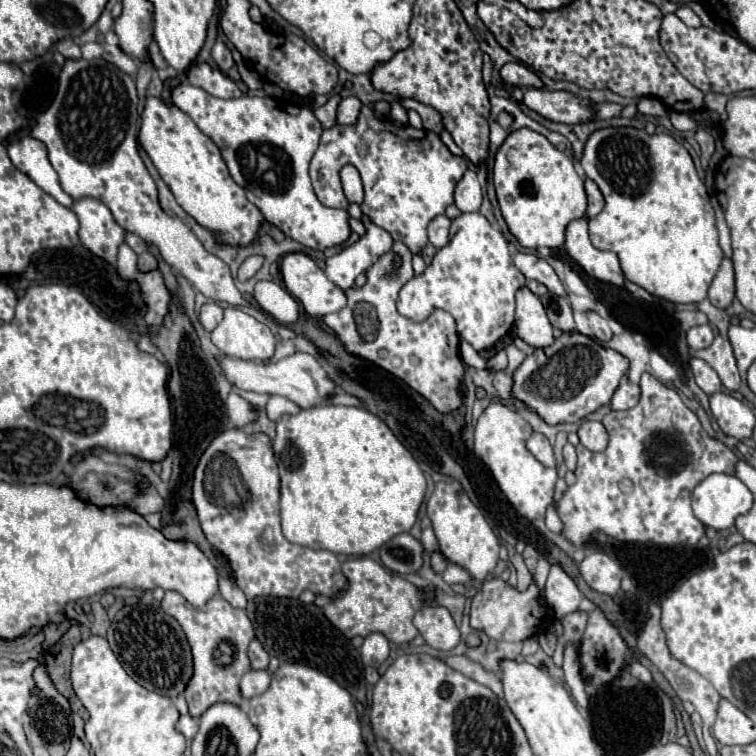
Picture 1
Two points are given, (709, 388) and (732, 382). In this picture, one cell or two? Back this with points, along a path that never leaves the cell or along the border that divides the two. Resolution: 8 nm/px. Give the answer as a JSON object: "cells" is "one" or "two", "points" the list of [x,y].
{"cells":"two","points":[[689,357],[706,361],[718,374],[724,391]]}

